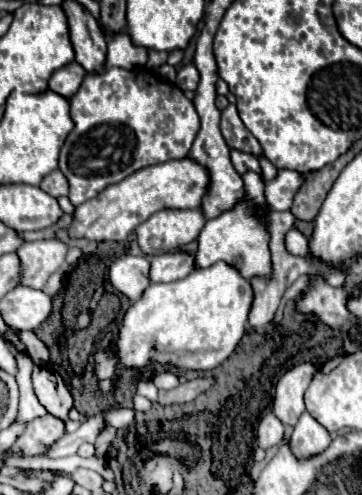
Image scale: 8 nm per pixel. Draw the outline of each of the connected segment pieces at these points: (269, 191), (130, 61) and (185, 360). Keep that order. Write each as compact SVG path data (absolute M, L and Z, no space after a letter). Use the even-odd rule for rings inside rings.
M282 168L278 170L276 178L268 182L266 188L266 200L272 210L288 210L292 206L294 194L304 184L304 174L296 170Z
M127 33L116 34L107 45L104 68L118 66L127 70L140 68L148 60L148 50L144 46L136 46Z
M226 262L196 268L182 280L150 284L144 296L128 308L114 354L110 356L104 350L94 352L100 390L112 394L114 382L120 376L118 366L142 368L148 360L160 364L168 362L182 370L212 370L220 366L234 352L244 334L252 300L254 292L250 280L242 278L240 272Z

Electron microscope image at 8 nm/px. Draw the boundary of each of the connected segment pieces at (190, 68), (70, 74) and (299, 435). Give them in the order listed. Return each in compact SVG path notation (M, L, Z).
M186 64L186 66L182 66L178 70L178 76L176 76L178 88L182 88L182 90L196 90L198 82L200 82L200 76L198 76L198 70L196 70L194 64Z
M70 62L68 66L56 70L50 80L48 80L48 88L60 96L70 98L72 92L76 92L76 88L80 88L82 78L86 76L86 70L78 64L78 62Z
M304 412L298 424L294 426L288 446L298 460L306 460L322 454L330 442L332 442L330 434L308 412Z

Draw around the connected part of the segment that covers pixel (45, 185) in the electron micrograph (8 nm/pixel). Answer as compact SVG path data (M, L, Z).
M54 170L54 172L50 172L48 176L44 176L42 182L40 182L40 188L42 188L46 194L54 196L54 198L58 198L58 196L68 196L68 180L66 180L66 176L64 176L60 170Z

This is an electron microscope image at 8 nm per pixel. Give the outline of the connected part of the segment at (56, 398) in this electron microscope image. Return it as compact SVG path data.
M34 368L32 370L32 382L34 392L40 400L40 404L54 416L68 420L68 410L72 408L72 394L66 388L60 374L48 370L48 368Z

